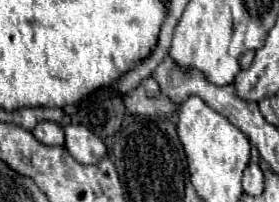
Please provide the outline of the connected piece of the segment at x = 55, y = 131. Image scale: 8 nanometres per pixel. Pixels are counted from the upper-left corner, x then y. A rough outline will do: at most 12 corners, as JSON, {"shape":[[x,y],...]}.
{"shape":[[40,121],[32,135],[44,145],[64,145],[58,123]]}

